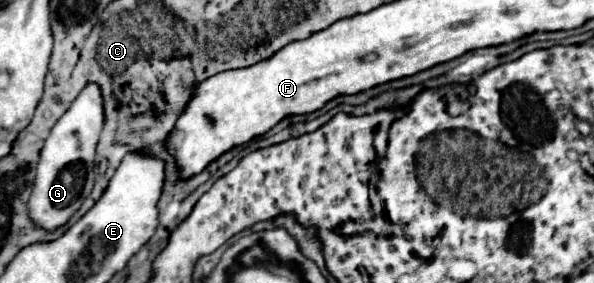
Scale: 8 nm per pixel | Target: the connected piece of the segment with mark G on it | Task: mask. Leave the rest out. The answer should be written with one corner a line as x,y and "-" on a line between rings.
88,82
68,112
54,124
38,162
38,176
34,180
34,192
30,196
30,216
46,230
54,230
68,222
68,218
80,208
84,198
94,188
94,158
96,144
104,124
104,100
102,88
96,82

